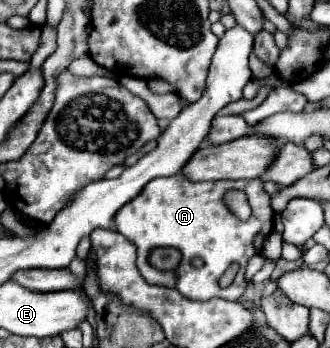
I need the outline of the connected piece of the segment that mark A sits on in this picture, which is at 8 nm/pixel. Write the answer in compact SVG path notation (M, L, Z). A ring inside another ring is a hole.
M182 173L180 175L172 175L172 177L158 177L158 179L152 179L140 195L136 195L128 205L124 205L118 213L116 213L116 229L136 245L138 249L138 271L140 275L152 283L152 285L162 285L162 287L174 287L178 289L182 295L186 295L188 299L210 299L210 297L222 297L222 299L228 299L228 301L238 301L244 291L246 291L246 279L244 279L244 269L246 269L246 263L252 255L258 255L262 251L262 243L264 239L272 233L272 227L274 227L274 211L270 207L270 195L264 191L262 187L262 181L260 179L250 179L250 181L204 181L204 183L194 183L194 181L188 181ZM228 189L244 189L244 193L248 195L248 201L250 201L250 207L252 207L252 217L248 221L240 221L238 217L234 217L222 197ZM154 247L176 247L180 249L182 253L182 261L180 265L174 269L174 271L168 271L164 275L164 271L158 271L154 269L150 263L148 263L148 255ZM194 257L200 257L204 261L204 265L200 269L192 267L190 261ZM230 263L238 263L240 265L240 271L234 279L234 283L228 287L228 289L220 289L218 287L218 279L222 277L222 273L228 269Z

